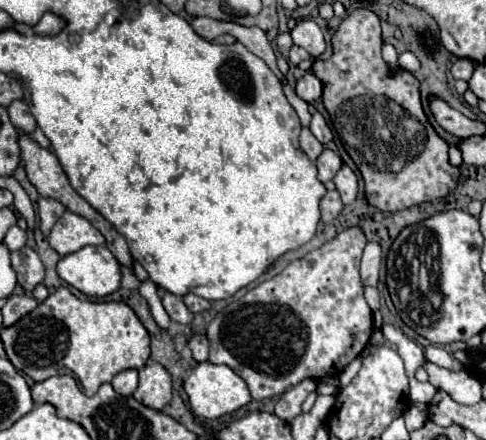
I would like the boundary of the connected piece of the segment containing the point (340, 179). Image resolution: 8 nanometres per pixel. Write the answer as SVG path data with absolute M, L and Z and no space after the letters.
M343 165L339 169L339 173L335 175L333 183L335 183L335 187L337 187L339 195L341 195L341 201L345 205L355 201L355 197L357 197L357 177L355 177L355 173L347 165Z

